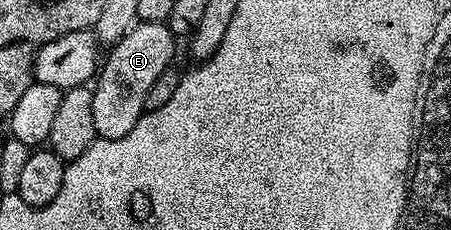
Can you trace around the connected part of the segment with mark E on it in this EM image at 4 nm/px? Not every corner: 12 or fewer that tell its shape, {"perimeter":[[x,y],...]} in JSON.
{"perimeter":[[139,22],[110,45],[93,84],[96,137],[125,138],[177,37]]}

